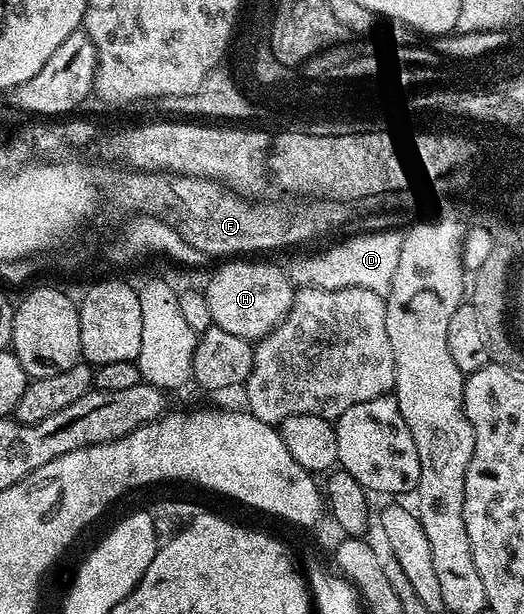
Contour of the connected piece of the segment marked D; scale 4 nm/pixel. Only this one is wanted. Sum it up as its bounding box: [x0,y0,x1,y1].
[287,229,403,295]

